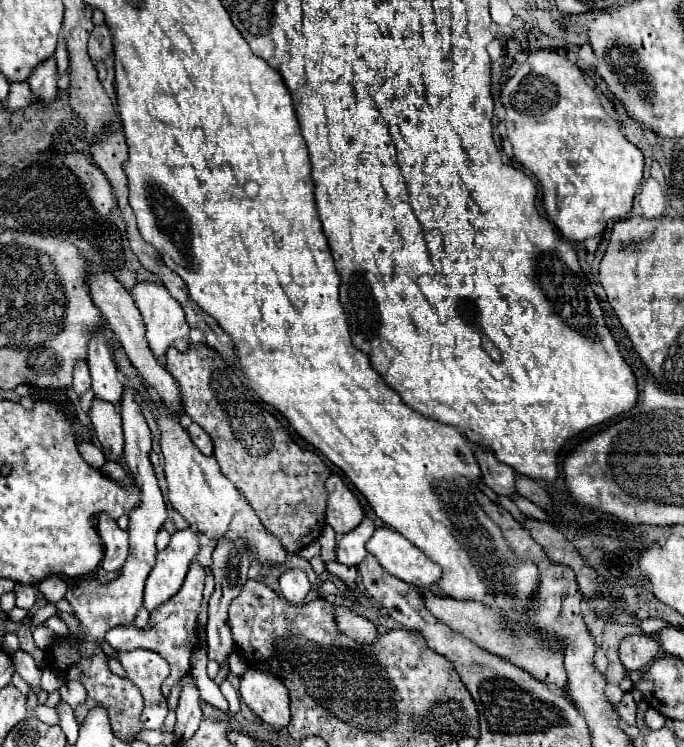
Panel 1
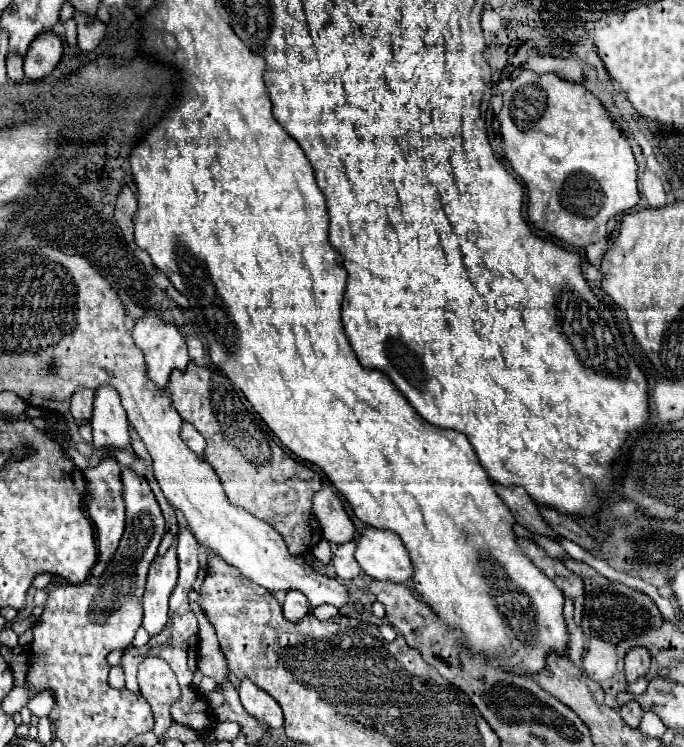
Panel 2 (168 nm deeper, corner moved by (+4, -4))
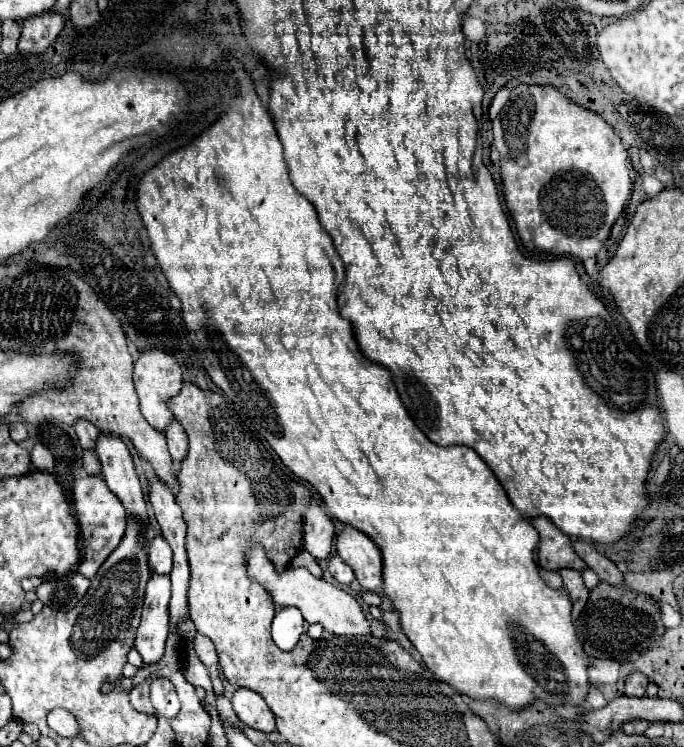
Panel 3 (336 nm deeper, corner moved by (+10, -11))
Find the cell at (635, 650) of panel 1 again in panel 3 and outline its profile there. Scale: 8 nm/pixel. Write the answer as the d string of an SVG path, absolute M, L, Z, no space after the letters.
M632 673L626 679L624 695L626 697L646 697L646 687L648 687L648 677L642 673Z

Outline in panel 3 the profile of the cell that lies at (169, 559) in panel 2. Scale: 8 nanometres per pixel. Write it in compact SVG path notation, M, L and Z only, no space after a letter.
M154 573L146 587L142 621L134 643L134 649L140 653L144 665L158 663L164 655L166 637L170 631L168 603L170 603L170 577Z

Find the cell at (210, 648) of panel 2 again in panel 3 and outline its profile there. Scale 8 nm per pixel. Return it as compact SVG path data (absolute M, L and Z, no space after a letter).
M216 697L216 705L218 705L220 719L226 721L226 723L230 723L232 727L240 729L240 721L236 719L236 713L232 711L232 703L230 703L230 699L226 699L226 697Z

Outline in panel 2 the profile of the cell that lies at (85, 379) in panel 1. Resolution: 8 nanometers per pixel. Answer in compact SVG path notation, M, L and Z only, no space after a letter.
M80 388L72 394L70 412L78 424L90 420L88 416L92 414L92 398L94 398L94 390L90 390L90 388Z

